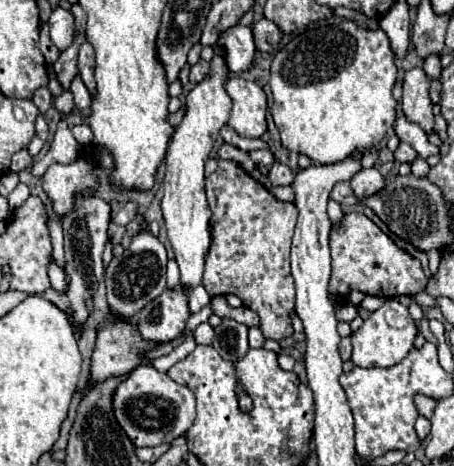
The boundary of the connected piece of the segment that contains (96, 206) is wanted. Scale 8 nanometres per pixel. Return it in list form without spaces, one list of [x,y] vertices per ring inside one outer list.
[[[84,196],[78,198],[74,204],[74,210],[70,214],[64,216],[62,228],[64,228],[64,248],[66,248],[66,262],[68,266],[64,268],[66,278],[70,282],[68,292],[66,294],[58,294],[56,290],[46,290],[46,294],[40,294],[42,298],[54,302],[60,310],[68,312],[72,310],[72,324],[84,324],[88,318],[88,310],[84,306],[84,302],[88,298],[92,298],[94,288],[98,286],[104,266],[102,266],[102,252],[104,252],[104,244],[108,240],[108,224],[110,224],[110,204],[98,196]]]

